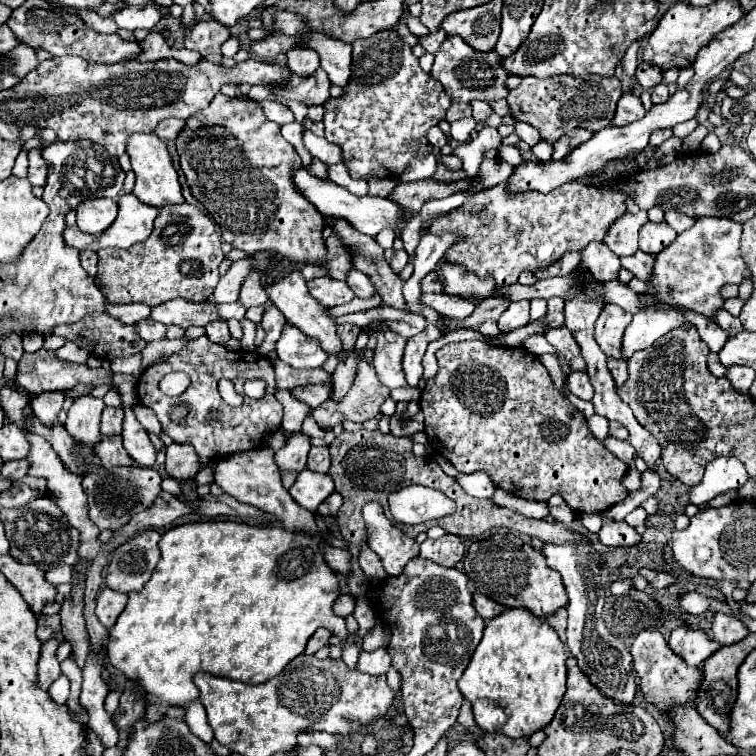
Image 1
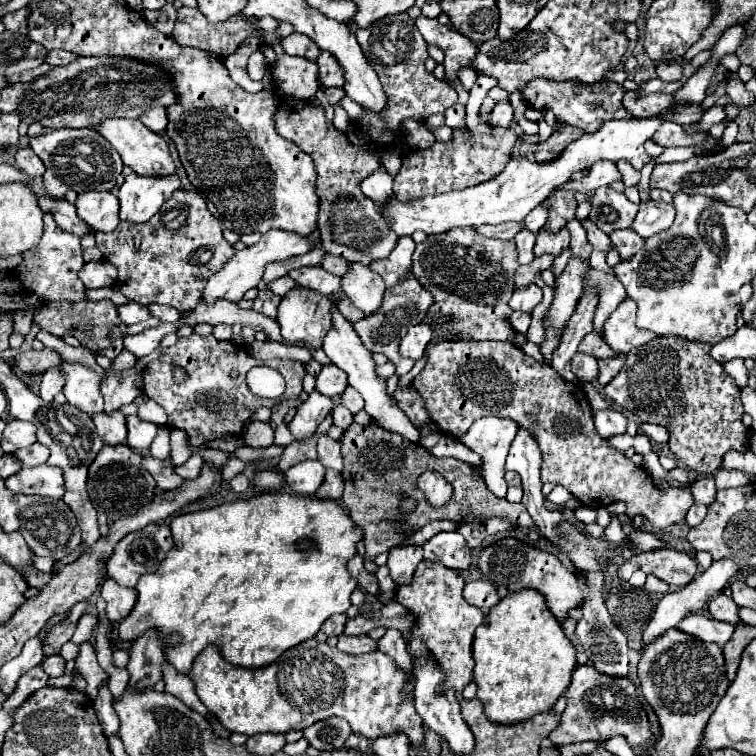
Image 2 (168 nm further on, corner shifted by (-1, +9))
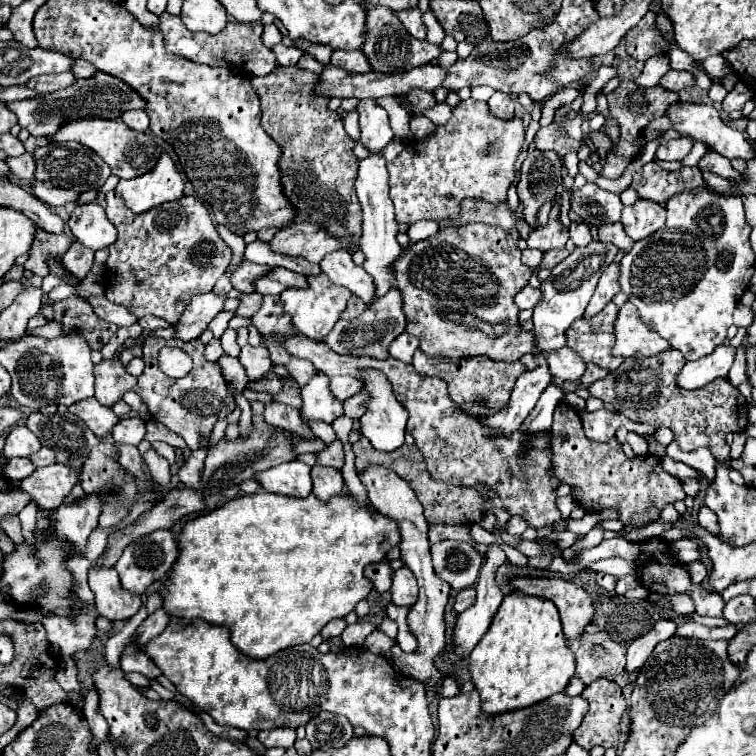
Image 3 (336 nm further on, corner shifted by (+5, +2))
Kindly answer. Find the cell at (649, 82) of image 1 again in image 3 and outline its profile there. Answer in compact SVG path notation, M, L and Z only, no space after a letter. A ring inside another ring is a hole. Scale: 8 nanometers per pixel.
M669 71L669 79L661 79L659 83L661 87L669 89L669 91L681 91L687 89L691 85L695 85L695 77L689 71Z

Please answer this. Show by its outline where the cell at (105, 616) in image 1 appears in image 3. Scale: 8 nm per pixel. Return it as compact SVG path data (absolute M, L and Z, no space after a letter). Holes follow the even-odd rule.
M93 567L89 571L89 587L95 593L97 613L111 621L127 621L141 607L141 597L121 587L115 567Z

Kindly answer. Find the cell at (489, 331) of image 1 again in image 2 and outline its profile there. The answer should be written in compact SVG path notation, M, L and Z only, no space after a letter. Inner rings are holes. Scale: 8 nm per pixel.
M513 312L511 318L511 328L515 328L515 332L527 332L529 322L531 322L531 314L523 314L523 312Z

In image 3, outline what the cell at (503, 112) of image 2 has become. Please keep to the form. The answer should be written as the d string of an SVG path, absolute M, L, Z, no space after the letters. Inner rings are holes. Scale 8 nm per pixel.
M497 91L487 103L489 103L489 109L493 111L493 115L497 115L501 119L509 119L509 115L513 115L513 111L515 111L515 103L509 93Z

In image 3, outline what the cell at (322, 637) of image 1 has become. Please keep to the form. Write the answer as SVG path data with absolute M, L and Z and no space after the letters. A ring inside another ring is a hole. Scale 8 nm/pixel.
M333 619L329 625L325 625L325 627L323 627L323 631L321 631L321 637L323 637L323 639L339 637L339 635L343 633L343 629L345 629L345 627L347 627L345 619Z

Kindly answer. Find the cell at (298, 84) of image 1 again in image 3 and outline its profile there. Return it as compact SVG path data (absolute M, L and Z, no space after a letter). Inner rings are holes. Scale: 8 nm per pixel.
M357 49L357 51L333 51L331 65L339 65L339 67L353 71L353 73L371 71L371 65L369 65L369 61L361 49Z

